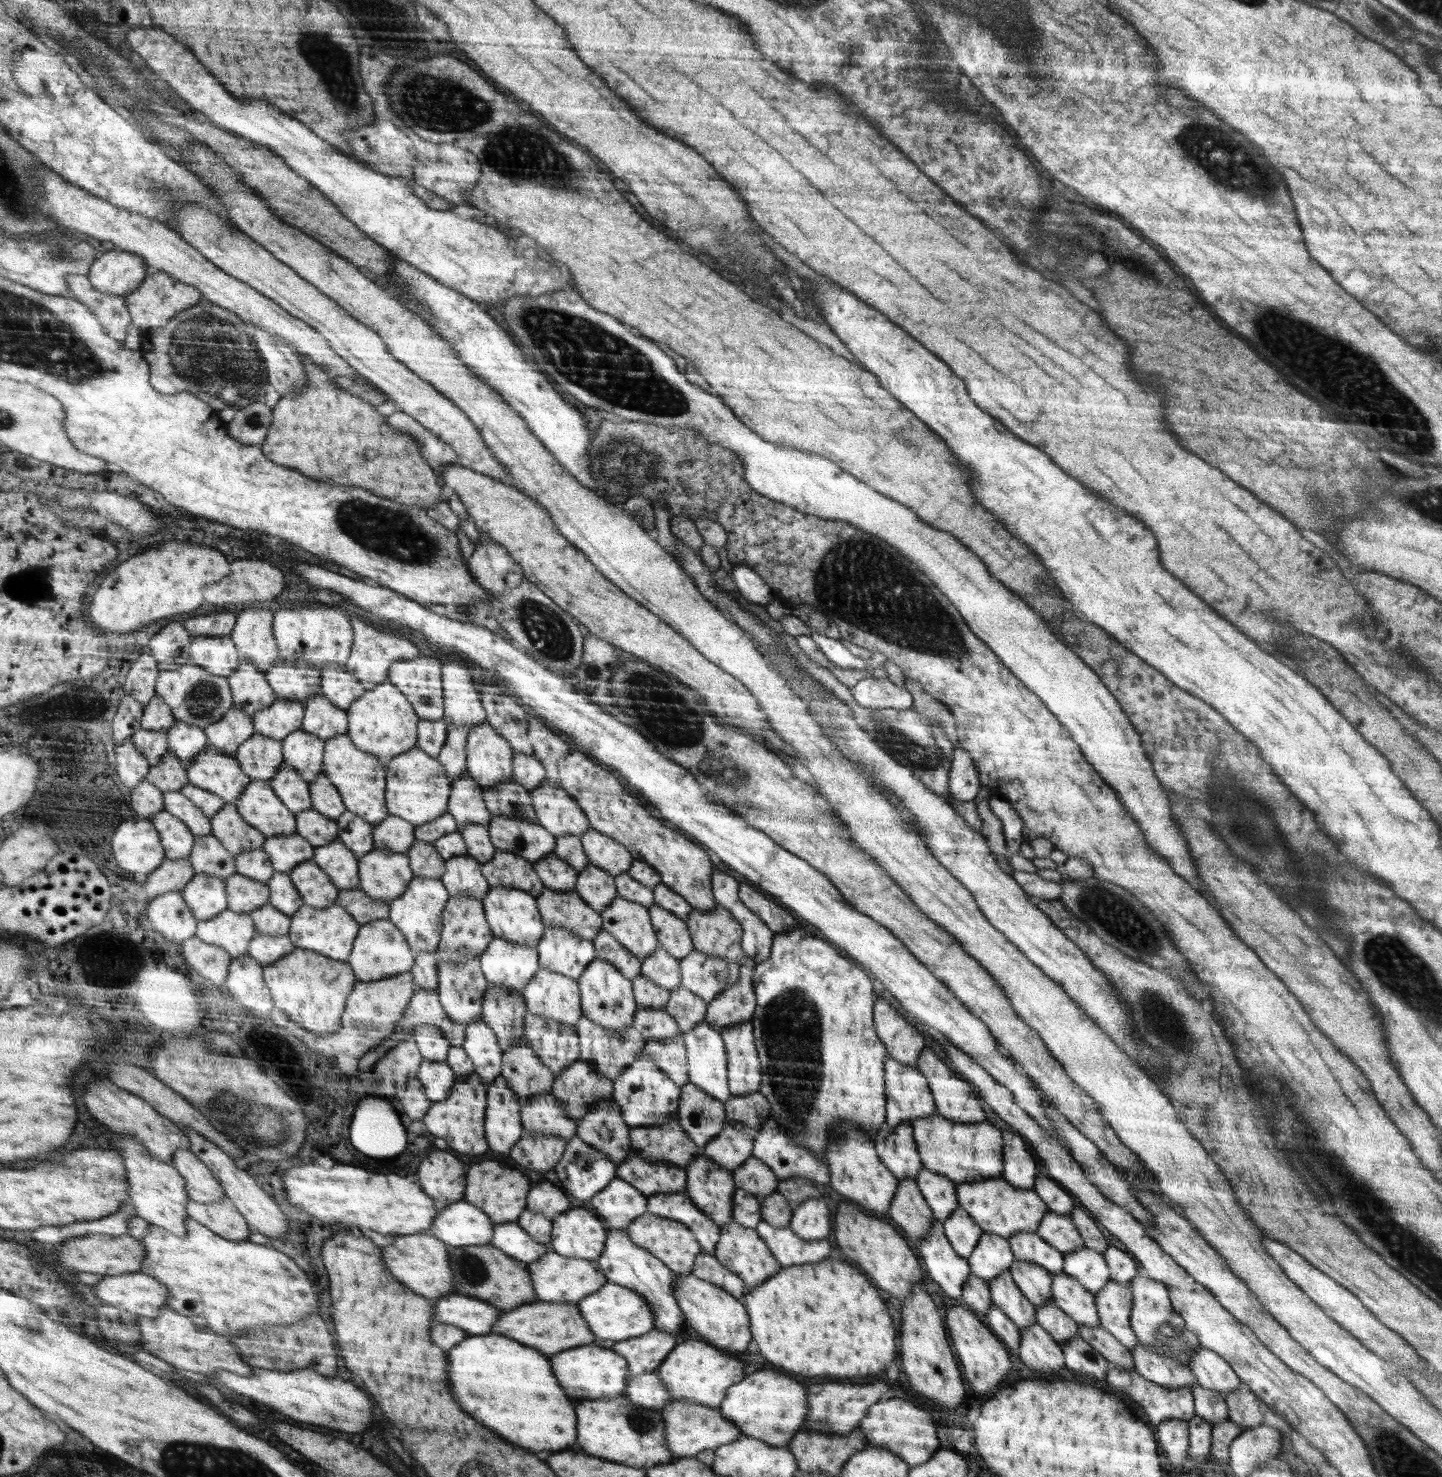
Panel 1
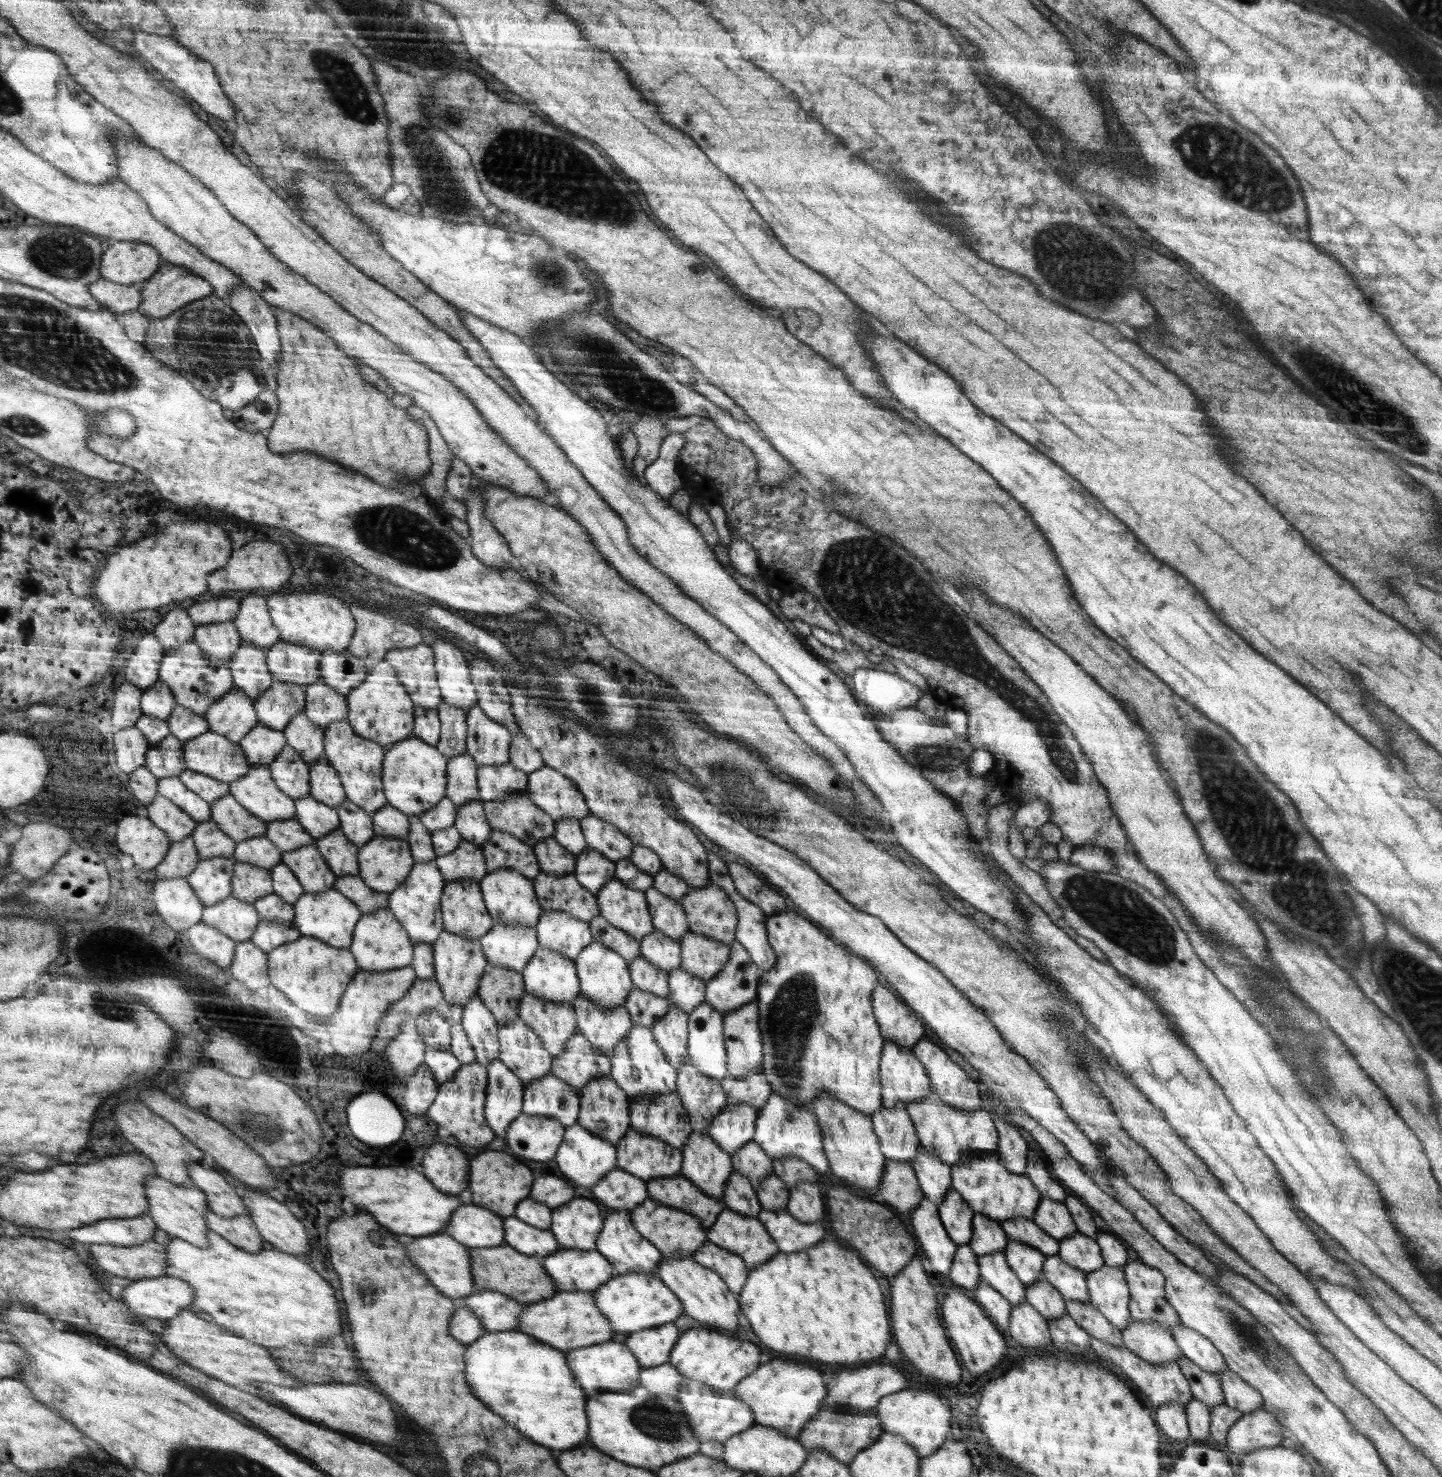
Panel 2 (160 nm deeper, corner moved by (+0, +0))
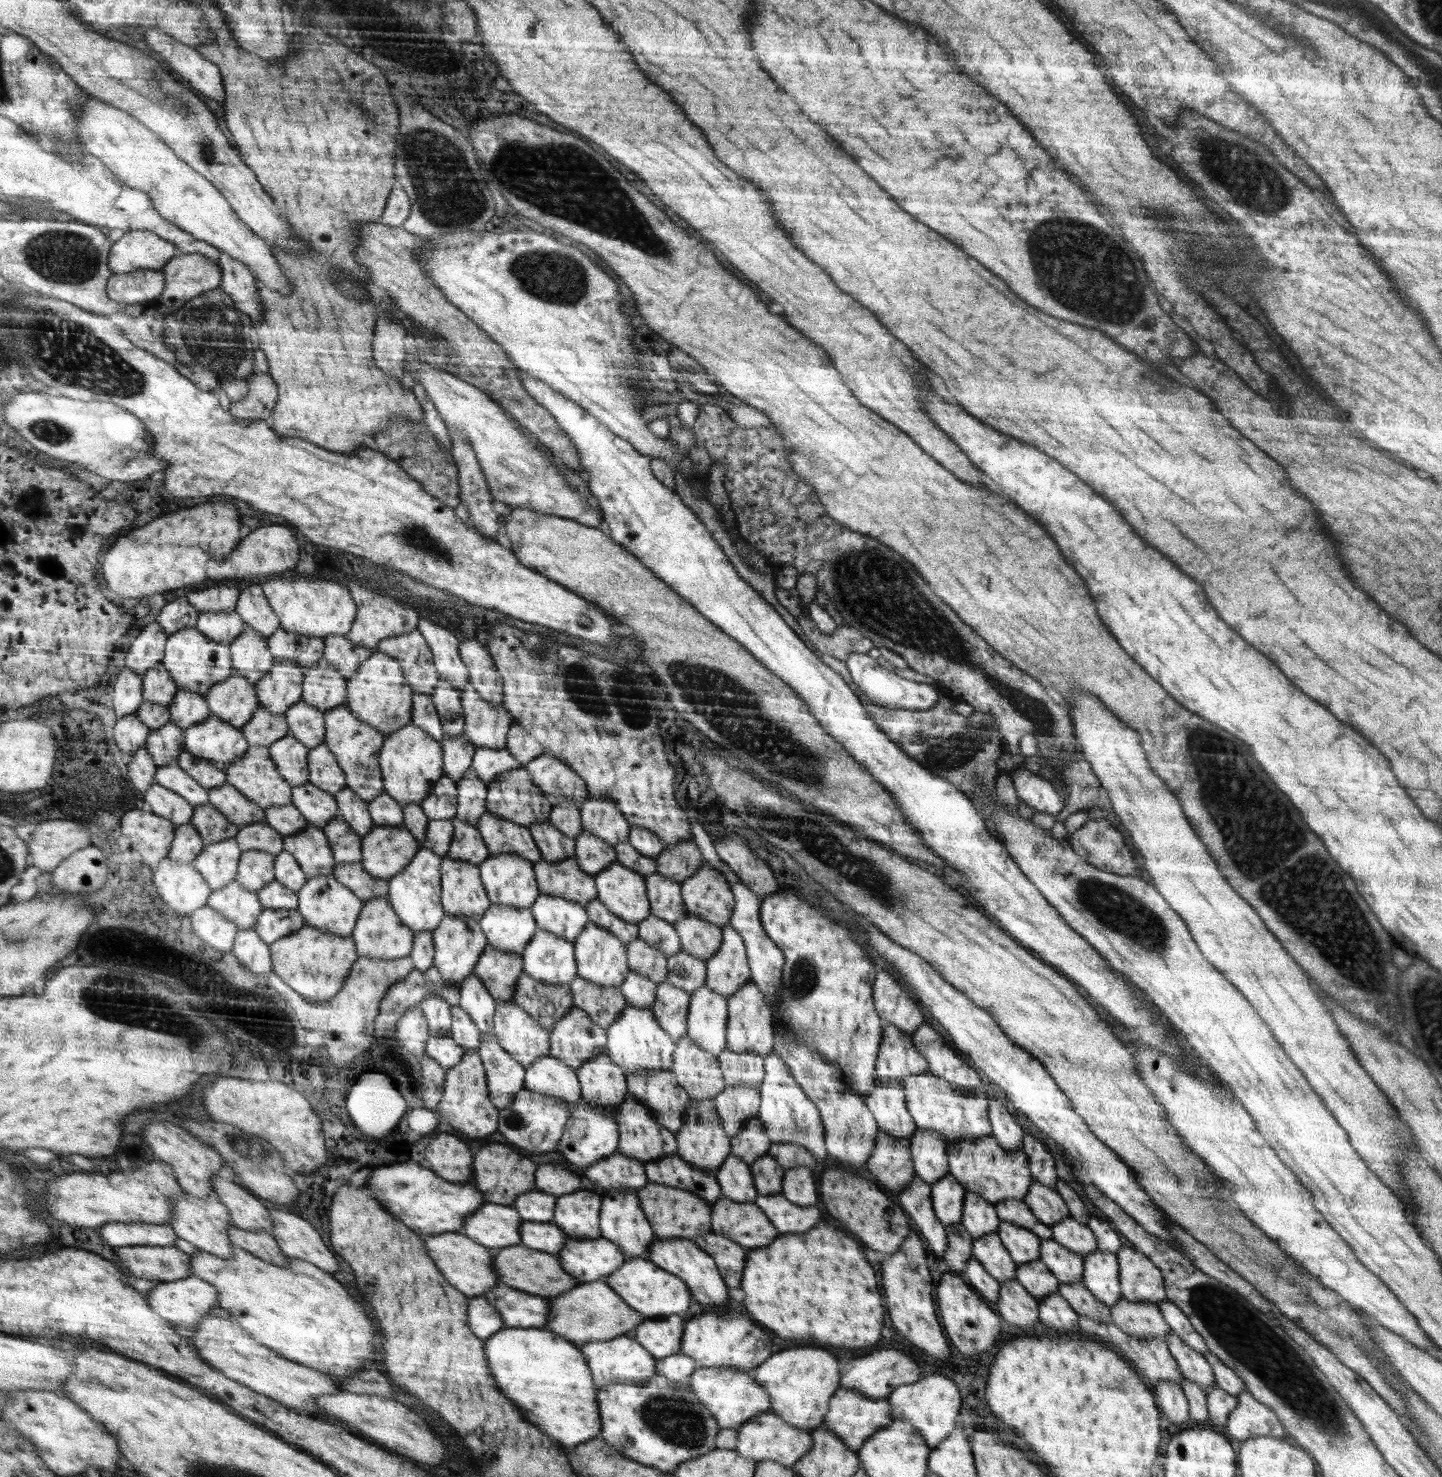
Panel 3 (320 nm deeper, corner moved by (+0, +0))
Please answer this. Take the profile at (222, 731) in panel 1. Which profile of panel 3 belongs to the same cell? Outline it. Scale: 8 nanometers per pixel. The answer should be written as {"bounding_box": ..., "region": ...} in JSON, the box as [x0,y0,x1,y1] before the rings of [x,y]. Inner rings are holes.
{"bounding_box":[207,672,260,730],"region":[[[238,672],[227,681],[215,684],[207,699],[214,714],[240,730],[260,705],[255,685]]]}

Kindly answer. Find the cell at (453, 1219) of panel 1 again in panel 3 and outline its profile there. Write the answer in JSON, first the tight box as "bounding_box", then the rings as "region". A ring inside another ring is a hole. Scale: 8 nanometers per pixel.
{"bounding_box":[460,1203,524,1251],"region":[[[484,1203],[467,1218],[460,1232],[491,1251],[521,1244],[520,1230],[524,1220],[514,1206]]]}

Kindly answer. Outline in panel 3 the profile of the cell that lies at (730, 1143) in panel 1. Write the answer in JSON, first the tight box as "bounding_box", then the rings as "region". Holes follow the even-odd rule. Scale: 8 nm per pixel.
{"bounding_box":[713,1085,761,1138],"region":[[[746,1085],[726,1086],[713,1101],[726,1134],[732,1138],[745,1120],[759,1113],[761,1094],[757,1088]]]}

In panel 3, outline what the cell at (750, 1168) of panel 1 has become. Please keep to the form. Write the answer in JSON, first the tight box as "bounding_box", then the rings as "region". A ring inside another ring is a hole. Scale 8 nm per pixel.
{"bounding_box":[731,1116,770,1165],"region":[[[756,1116],[745,1120],[738,1134],[731,1138],[731,1154],[751,1165],[768,1153],[770,1145],[763,1122]]]}

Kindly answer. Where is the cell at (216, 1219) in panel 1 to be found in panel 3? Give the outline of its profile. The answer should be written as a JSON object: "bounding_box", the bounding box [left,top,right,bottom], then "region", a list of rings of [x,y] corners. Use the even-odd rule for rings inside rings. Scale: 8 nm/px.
{"bounding_box":[229,1223,289,1266],"region":[[[234,1223],[229,1226],[234,1244],[276,1266],[286,1266],[289,1257],[283,1253],[274,1235],[264,1230],[242,1230]]]}

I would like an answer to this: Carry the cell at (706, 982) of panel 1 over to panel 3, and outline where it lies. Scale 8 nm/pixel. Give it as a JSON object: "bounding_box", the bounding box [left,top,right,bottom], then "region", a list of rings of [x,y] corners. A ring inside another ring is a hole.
{"bounding_box":[673,913,723,964],"region":[[[686,913],[673,925],[684,952],[702,960],[704,964],[719,952],[723,944],[722,928],[696,915]]]}

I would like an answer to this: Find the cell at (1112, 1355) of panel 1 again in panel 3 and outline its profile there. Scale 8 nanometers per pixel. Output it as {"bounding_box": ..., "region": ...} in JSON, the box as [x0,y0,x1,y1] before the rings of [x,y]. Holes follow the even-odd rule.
{"bounding_box":[1059,1281,1112,1324],"region":[[[1083,1281],[1073,1283],[1059,1283],[1059,1293],[1068,1306],[1079,1317],[1088,1316],[1100,1324],[1112,1324],[1111,1310],[1098,1298],[1094,1298]]]}

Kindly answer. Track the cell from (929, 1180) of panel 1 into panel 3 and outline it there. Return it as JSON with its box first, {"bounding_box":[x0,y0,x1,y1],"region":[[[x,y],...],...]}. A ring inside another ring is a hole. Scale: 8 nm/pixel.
{"bounding_box":[909,1128,948,1186],"region":[[[917,1128],[909,1141],[916,1176],[930,1186],[946,1176],[948,1172],[947,1146],[944,1146],[944,1140],[939,1132]]]}

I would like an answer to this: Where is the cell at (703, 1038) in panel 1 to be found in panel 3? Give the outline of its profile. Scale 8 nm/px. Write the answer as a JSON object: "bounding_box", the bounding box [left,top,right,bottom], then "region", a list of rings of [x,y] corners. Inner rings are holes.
{"bounding_box":[687,985,727,1057],"region":[[[700,985],[689,998],[687,1034],[705,1051],[717,1057],[727,1044],[727,998],[709,986]]]}

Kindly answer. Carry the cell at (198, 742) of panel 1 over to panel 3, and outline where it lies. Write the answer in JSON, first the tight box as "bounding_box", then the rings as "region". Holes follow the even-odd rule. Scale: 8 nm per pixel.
{"bounding_box":[169,689,213,731],"region":[[[180,689],[169,707],[172,721],[177,722],[185,731],[192,728],[192,725],[208,720],[213,713],[206,695],[188,689]]]}

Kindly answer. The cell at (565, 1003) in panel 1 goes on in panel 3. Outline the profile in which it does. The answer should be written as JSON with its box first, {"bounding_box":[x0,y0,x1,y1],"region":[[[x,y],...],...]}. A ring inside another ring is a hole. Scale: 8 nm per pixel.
{"bounding_box":[523,929,578,984],"region":[[[537,929],[532,946],[523,950],[523,972],[540,982],[569,984],[578,976],[575,943],[550,931]]]}

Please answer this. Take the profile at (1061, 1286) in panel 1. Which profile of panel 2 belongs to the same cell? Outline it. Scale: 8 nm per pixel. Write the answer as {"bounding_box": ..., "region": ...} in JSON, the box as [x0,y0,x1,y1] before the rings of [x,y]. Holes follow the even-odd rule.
{"bounding_box":[1043,1254,1091,1303],"region":[[[1059,1254],[1046,1257],[1043,1277],[1060,1291],[1064,1301],[1091,1303],[1087,1275],[1084,1271],[1065,1263]]]}

